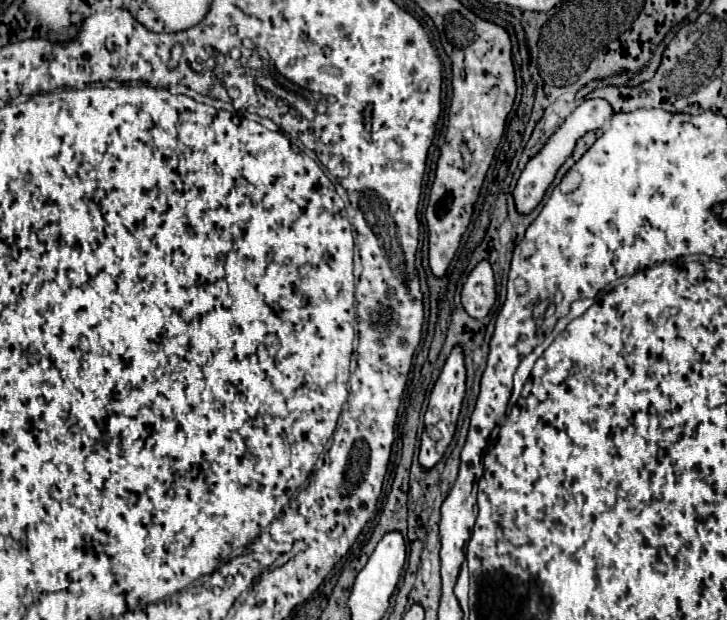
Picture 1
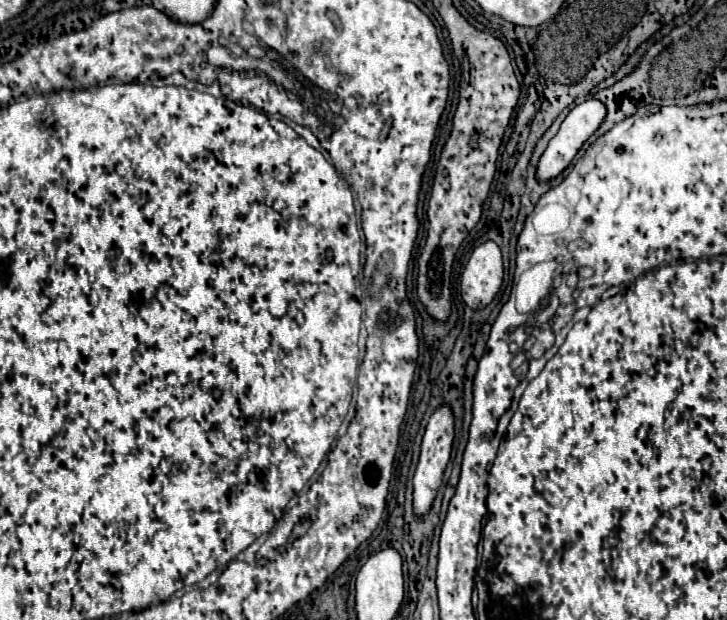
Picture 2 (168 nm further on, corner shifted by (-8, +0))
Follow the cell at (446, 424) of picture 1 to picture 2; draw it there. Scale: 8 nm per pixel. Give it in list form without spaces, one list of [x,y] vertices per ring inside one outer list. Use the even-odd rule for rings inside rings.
[[[440,406],[428,426],[426,426],[426,434],[422,438],[422,452],[420,452],[420,462],[416,466],[416,472],[414,472],[414,516],[416,518],[422,518],[430,508],[432,508],[432,502],[436,498],[436,492],[442,484],[442,476],[444,476],[444,468],[450,460],[450,452],[452,452],[452,438],[454,438],[454,418],[452,418],[452,410],[448,406]]]

